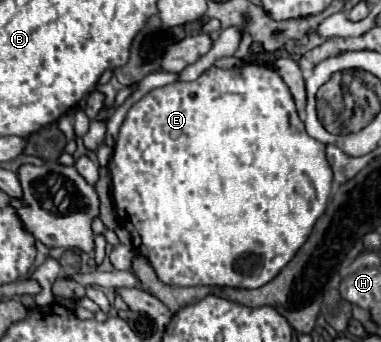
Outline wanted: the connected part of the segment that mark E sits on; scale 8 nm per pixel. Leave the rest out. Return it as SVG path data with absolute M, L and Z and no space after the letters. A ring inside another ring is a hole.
M245 64L231 70L211 66L193 82L173 82L169 86L155 88L149 94L145 94L127 112L127 118L119 130L117 144L113 148L109 172L113 180L115 210L119 220L131 232L135 250L153 264L161 282L171 286L201 286L201 284L207 286L209 284L209 286L231 286L231 288L239 288L239 286L261 288L263 284L273 280L279 274L279 270L295 256L301 244L305 244L317 218L325 212L331 190L333 190L333 172L325 158L325 144L313 140L305 132L305 126L297 116L295 100L287 84L271 66L261 66L261 64ZM253 260L259 260L257 268L251 266Z

